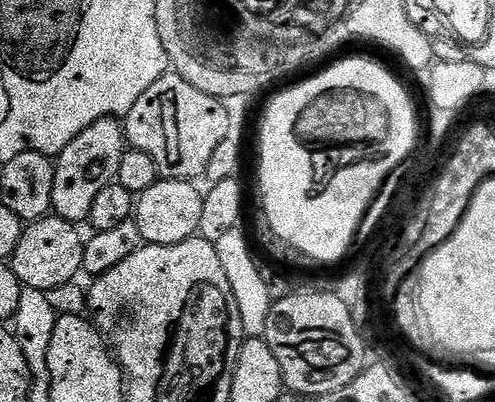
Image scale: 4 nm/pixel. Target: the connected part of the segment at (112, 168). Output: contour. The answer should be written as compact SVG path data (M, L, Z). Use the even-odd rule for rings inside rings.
M111 117L91 123L87 131L71 139L71 143L67 143L64 151L56 154L55 157L52 212L64 221L88 222L89 212L95 203L95 195L99 195L103 187L116 182L119 163L123 163L126 148L127 142L122 122Z

